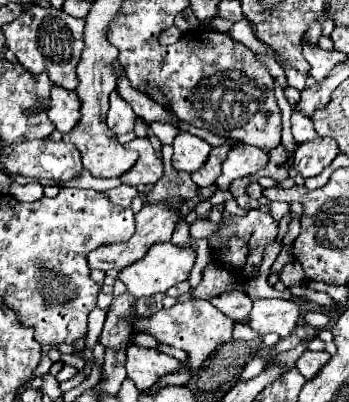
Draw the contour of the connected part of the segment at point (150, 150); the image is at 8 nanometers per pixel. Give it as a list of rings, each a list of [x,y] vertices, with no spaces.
[[[135,138],[129,142],[131,150],[139,152],[139,160],[135,162],[135,168],[127,172],[121,180],[123,184],[137,186],[137,184],[155,184],[163,176],[163,156],[157,152],[149,138]]]

